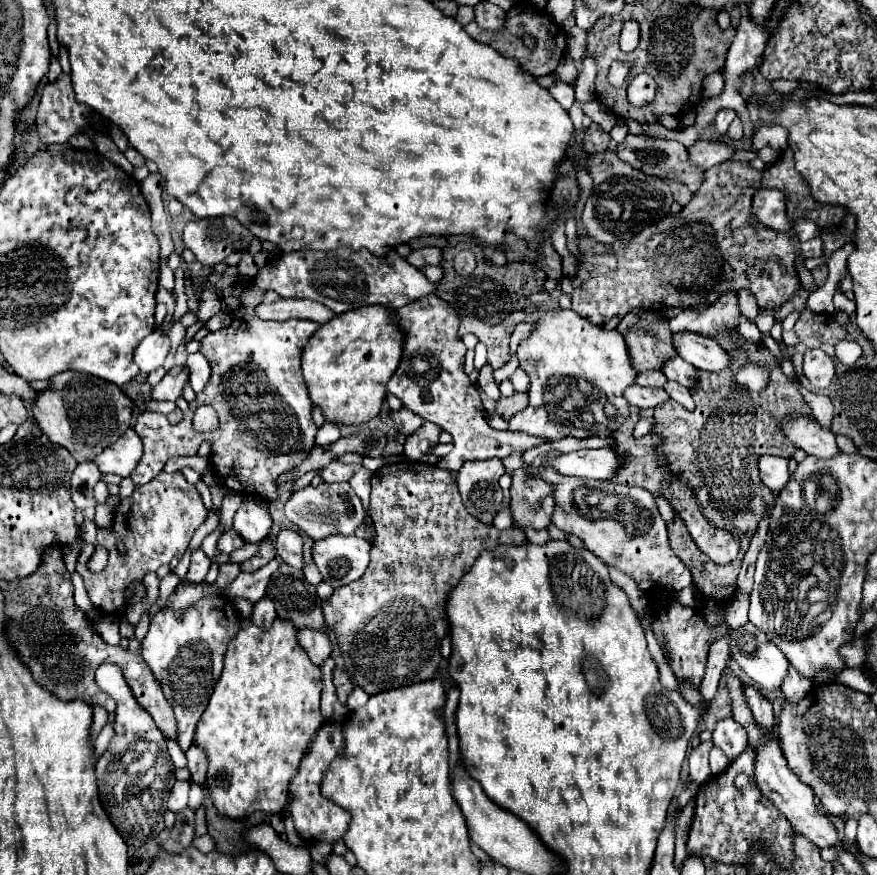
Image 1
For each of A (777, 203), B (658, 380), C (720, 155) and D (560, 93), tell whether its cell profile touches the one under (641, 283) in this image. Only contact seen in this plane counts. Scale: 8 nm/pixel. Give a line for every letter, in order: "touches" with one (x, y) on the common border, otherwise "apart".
A: touches (762, 224)
B: apart
C: touches (716, 165)
D: apart

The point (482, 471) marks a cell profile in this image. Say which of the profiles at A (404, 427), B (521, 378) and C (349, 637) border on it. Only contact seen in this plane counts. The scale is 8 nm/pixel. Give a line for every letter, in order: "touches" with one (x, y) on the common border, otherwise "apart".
A: apart
B: apart
C: touches (466, 508)

